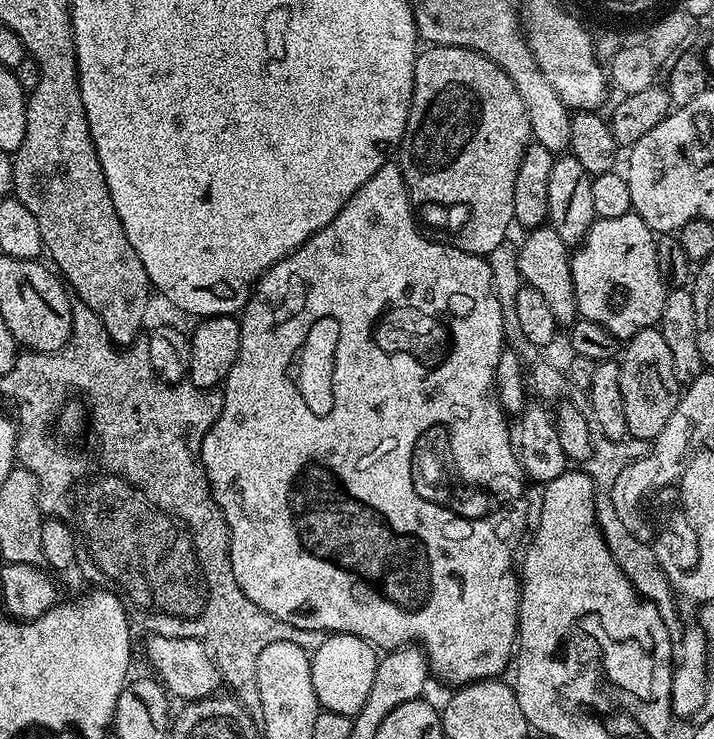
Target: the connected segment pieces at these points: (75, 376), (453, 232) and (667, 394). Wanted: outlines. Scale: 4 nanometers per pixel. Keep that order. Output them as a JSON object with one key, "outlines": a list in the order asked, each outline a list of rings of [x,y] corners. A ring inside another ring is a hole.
{"outlines":[[[[73,299],[73,301],[72,301],[72,336],[71,336],[71,337],[70,337],[70,339],[69,339],[69,340],[68,340],[68,343],[67,343],[67,344],[65,344],[65,345],[64,345],[64,347],[63,347],[63,348],[58,348],[58,349],[55,349],[55,350],[52,350],[52,351],[48,351],[48,350],[44,350],[44,351],[41,351],[41,352],[38,352],[38,353],[34,353],[34,352],[33,352],[33,351],[30,351],[30,350],[28,350],[28,351],[25,351],[25,352],[24,352],[24,353],[23,353],[23,354],[20,354],[20,355],[17,355],[17,357],[16,357],[16,361],[15,361],[15,362],[14,362],[14,366],[13,366],[13,367],[12,367],[12,368],[11,368],[11,369],[10,369],[10,371],[8,371],[8,375],[7,375],[7,377],[6,377],[6,379],[5,379],[5,380],[4,380],[4,381],[3,381],[3,384],[4,384],[4,392],[5,392],[5,394],[6,394],[6,395],[8,395],[8,396],[13,396],[13,398],[14,398],[14,399],[16,399],[16,404],[17,404],[17,406],[18,406],[18,407],[20,407],[20,420],[19,420],[19,419],[18,419],[18,439],[17,439],[17,441],[16,441],[16,454],[17,454],[17,457],[18,457],[18,460],[19,460],[19,463],[20,463],[20,464],[21,464],[21,465],[24,465],[24,466],[25,466],[25,467],[28,467],[28,468],[29,468],[29,469],[30,469],[30,470],[31,470],[31,471],[32,471],[32,473],[34,473],[34,475],[36,475],[36,481],[37,481],[37,482],[38,482],[38,486],[39,486],[39,487],[40,487],[40,511],[41,511],[41,512],[43,512],[43,513],[44,513],[44,515],[45,515],[45,517],[48,517],[48,518],[51,518],[51,519],[54,519],[54,520],[61,520],[61,522],[62,522],[62,523],[63,523],[63,524],[69,524],[69,526],[70,526],[70,527],[71,527],[71,528],[72,528],[72,533],[74,533],[74,535],[75,535],[75,534],[76,534],[76,533],[77,533],[77,532],[80,532],[80,536],[84,536],[84,544],[88,544],[88,552],[92,552],[92,556],[96,556],[96,560],[84,560],[84,566],[83,566],[83,567],[82,567],[82,568],[81,568],[81,570],[79,570],[79,571],[80,571],[80,572],[81,572],[81,573],[82,573],[82,576],[83,576],[83,578],[84,578],[84,577],[85,577],[85,578],[86,578],[86,579],[87,579],[87,580],[86,580],[86,581],[88,581],[88,582],[91,582],[91,583],[92,583],[92,584],[95,584],[95,583],[96,583],[96,581],[98,581],[98,580],[108,580],[108,584],[116,584],[116,588],[120,588],[120,599],[121,599],[121,600],[123,600],[123,601],[124,601],[124,603],[125,603],[125,605],[127,605],[127,607],[128,607],[128,608],[129,608],[129,609],[132,609],[132,610],[135,610],[135,608],[137,608],[137,610],[138,610],[138,611],[140,611],[140,612],[145,612],[145,614],[146,614],[146,615],[148,615],[148,616],[156,616],[156,620],[148,620],[148,621],[146,621],[146,622],[145,622],[145,624],[144,624],[144,628],[145,628],[145,630],[144,630],[144,632],[145,632],[145,633],[148,633],[148,634],[151,634],[151,633],[156,633],[156,634],[158,634],[158,635],[164,635],[164,636],[177,636],[177,637],[178,637],[178,638],[180,638],[180,639],[184,639],[184,638],[190,638],[190,639],[198,639],[198,640],[201,640],[201,641],[203,641],[203,642],[204,642],[204,644],[206,644],[206,645],[207,645],[207,646],[208,646],[208,648],[209,648],[209,649],[210,649],[210,651],[211,651],[211,654],[212,654],[212,656],[213,656],[213,657],[214,657],[214,659],[215,659],[215,661],[216,661],[216,665],[217,665],[217,667],[218,667],[218,668],[219,668],[219,669],[220,669],[220,674],[221,674],[221,677],[222,677],[222,680],[223,680],[223,683],[224,683],[224,684],[225,684],[225,685],[227,685],[227,684],[229,684],[229,686],[230,686],[230,687],[232,687],[232,688],[233,688],[233,689],[232,689],[232,688],[229,688],[229,689],[231,689],[231,691],[232,691],[232,692],[233,692],[233,693],[234,693],[234,695],[235,695],[235,697],[236,697],[236,699],[237,699],[237,700],[239,700],[239,701],[240,701],[240,704],[241,704],[241,706],[243,706],[243,708],[244,708],[244,709],[245,709],[245,710],[246,710],[246,714],[250,714],[250,718],[251,718],[251,719],[252,719],[252,720],[254,720],[254,721],[257,721],[257,722],[259,722],[259,721],[260,721],[260,719],[261,719],[261,718],[262,718],[262,698],[258,698],[258,678],[257,678],[257,677],[256,677],[256,671],[257,671],[257,670],[258,670],[258,654],[262,654],[262,650],[266,650],[266,646],[270,646],[270,642],[294,642],[294,646],[302,646],[302,650],[306,650],[306,651],[307,651],[307,652],[309,652],[309,653],[310,653],[310,654],[311,654],[311,653],[314,653],[314,652],[316,652],[316,651],[317,651],[317,650],[318,650],[318,646],[322,646],[322,642],[323,642],[323,641],[324,641],[324,637],[325,637],[325,633],[322,633],[322,632],[315,632],[315,631],[314,631],[314,630],[302,630],[302,629],[301,629],[301,628],[295,628],[295,627],[294,627],[294,626],[290,626],[290,622],[282,622],[282,621],[281,621],[281,620],[279,620],[279,619],[278,619],[278,618],[274,618],[274,614],[266,614],[266,610],[262,610],[262,609],[261,609],[261,608],[259,608],[259,607],[258,607],[258,606],[254,606],[254,602],[250,602],[250,598],[246,598],[246,594],[242,594],[242,590],[241,590],[241,589],[240,589],[240,587],[239,587],[239,586],[238,586],[238,582],[237,582],[237,581],[236,581],[236,579],[235,579],[235,578],[234,578],[234,570],[233,570],[233,569],[232,569],[232,567],[231,567],[231,566],[230,566],[230,542],[229,542],[229,541],[228,541],[228,523],[227,523],[227,522],[226,522],[226,518],[225,518],[225,517],[224,517],[224,515],[223,515],[223,514],[222,514],[222,512],[221,512],[221,510],[220,510],[220,508],[219,508],[219,507],[218,507],[218,506],[217,506],[217,504],[216,504],[216,500],[215,500],[215,499],[214,499],[214,497],[212,497],[212,488],[211,488],[211,487],[209,487],[209,485],[208,485],[208,479],[207,479],[207,478],[206,478],[206,476],[205,476],[205,474],[204,474],[204,467],[203,467],[203,466],[202,466],[202,464],[201,464],[201,462],[200,462],[200,460],[199,460],[199,456],[200,456],[200,447],[201,447],[201,445],[203,445],[203,444],[204,444],[204,438],[205,438],[205,436],[206,436],[206,434],[207,434],[207,433],[208,433],[208,431],[209,431],[209,429],[211,429],[211,428],[212,428],[212,426],[213,426],[213,424],[214,424],[214,422],[215,422],[215,421],[216,421],[216,419],[217,419],[217,418],[218,418],[218,414],[220,414],[220,413],[221,413],[221,410],[222,410],[222,402],[223,402],[223,401],[224,401],[224,394],[223,394],[223,391],[221,391],[221,389],[220,389],[220,388],[205,388],[205,389],[203,389],[203,388],[196,388],[196,387],[194,387],[194,385],[192,385],[192,384],[191,384],[191,382],[181,382],[181,383],[178,383],[178,384],[166,384],[166,383],[164,383],[164,381],[163,381],[163,380],[161,380],[161,379],[160,379],[160,377],[159,377],[159,376],[157,376],[157,375],[156,375],[156,372],[155,372],[155,371],[154,371],[154,369],[152,369],[152,364],[151,364],[151,362],[150,362],[150,354],[149,354],[149,353],[148,353],[148,345],[147,345],[147,343],[144,343],[144,342],[137,342],[137,343],[134,343],[134,344],[129,344],[129,345],[127,345],[127,346],[124,346],[124,347],[121,347],[121,348],[119,348],[119,347],[117,347],[117,345],[115,345],[115,344],[113,344],[113,342],[112,342],[112,340],[111,340],[111,339],[110,339],[110,338],[109,338],[109,337],[108,337],[108,335],[107,335],[107,334],[106,334],[106,330],[105,330],[105,329],[104,329],[104,327],[103,327],[103,326],[102,326],[102,322],[101,322],[101,321],[100,321],[100,319],[99,319],[99,318],[98,318],[98,314],[94,314],[94,310],[90,310],[90,309],[89,309],[89,308],[88,308],[88,307],[87,307],[87,306],[86,306],[86,302],[82,302],[82,301],[81,301],[81,300],[77,300],[77,299]],[[72,391],[76,391],[76,392],[81,392],[81,394],[82,394],[82,395],[84,395],[84,396],[85,396],[85,398],[86,398],[86,399],[88,399],[88,404],[89,404],[89,405],[88,405],[88,404],[87,404],[87,407],[88,407],[88,408],[89,408],[89,409],[90,409],[90,432],[91,432],[91,428],[92,428],[92,432],[93,432],[93,434],[94,434],[94,435],[96,435],[96,460],[95,460],[95,458],[94,458],[94,457],[92,457],[92,456],[88,456],[88,457],[84,457],[84,456],[83,456],[83,454],[82,454],[82,453],[80,453],[80,452],[75,452],[75,450],[74,450],[74,449],[72,449],[72,448],[63,448],[63,446],[62,446],[62,445],[60,445],[60,444],[56,444],[56,440],[57,440],[57,437],[56,437],[56,436],[55,436],[55,435],[54,435],[54,432],[53,432],[53,428],[54,428],[54,417],[55,417],[55,416],[56,416],[56,415],[57,415],[57,413],[59,413],[59,411],[60,411],[60,409],[61,409],[61,407],[62,407],[62,405],[63,405],[63,404],[64,404],[64,403],[65,403],[65,401],[67,401],[67,400],[68,400],[68,399],[69,399],[69,396],[68,396],[68,392],[72,392]]],[[[445,44],[425,47],[417,55],[416,65],[414,66],[412,105],[410,106],[404,136],[400,139],[398,163],[404,185],[408,191],[408,201],[412,204],[413,213],[417,221],[433,237],[439,238],[443,243],[451,244],[452,247],[458,250],[483,257],[487,257],[488,253],[493,252],[497,246],[505,243],[509,239],[508,227],[513,227],[514,224],[512,218],[514,214],[514,178],[518,178],[518,166],[522,166],[522,154],[527,150],[531,140],[530,118],[526,114],[522,94],[518,94],[512,79],[490,58],[486,58],[480,52],[475,52],[473,48],[459,48],[458,46],[446,46]]],[[[659,327],[647,328],[626,341],[619,353],[618,363],[620,365],[620,385],[622,386],[622,410],[626,410],[628,436],[631,439],[651,442],[658,434],[662,434],[662,426],[666,426],[670,414],[674,414],[674,406],[678,406],[682,395],[682,385],[676,381],[674,354],[670,354],[670,346],[666,346],[666,338],[662,338]]]]}

